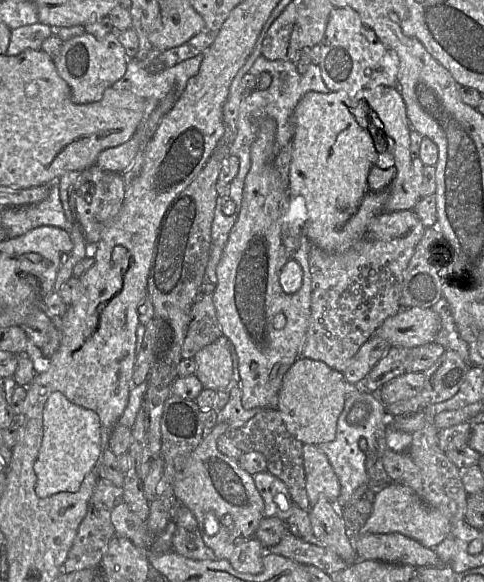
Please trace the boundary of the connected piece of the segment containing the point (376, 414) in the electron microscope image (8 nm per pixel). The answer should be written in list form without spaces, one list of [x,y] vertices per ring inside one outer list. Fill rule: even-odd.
[[[348,384],[344,410],[338,418],[335,439],[317,445],[328,457],[339,479],[340,495],[336,500],[338,507],[348,503],[353,492],[363,484],[377,491],[392,481],[383,467],[384,452],[389,448],[397,453],[408,453],[413,440],[412,434],[402,432],[391,424],[392,418],[395,417],[388,416],[386,406],[375,394],[361,385]],[[355,403],[364,403],[368,410],[366,419],[360,424],[350,424],[347,421],[347,414]]]

